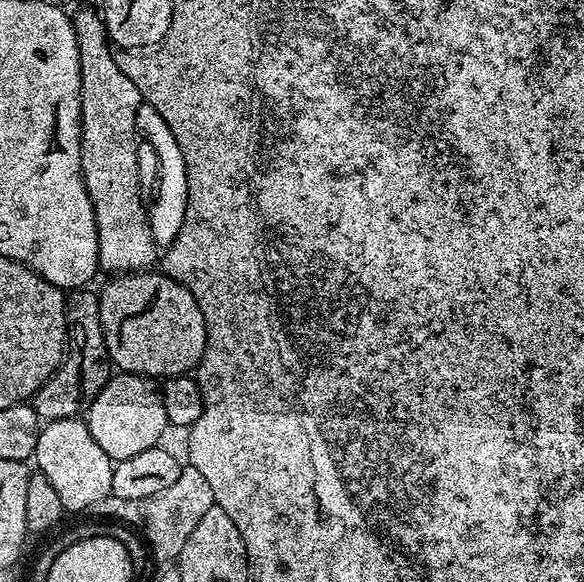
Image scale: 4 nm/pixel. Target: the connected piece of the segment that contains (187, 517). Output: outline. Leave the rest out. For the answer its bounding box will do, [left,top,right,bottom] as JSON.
[88,465,214,563]

